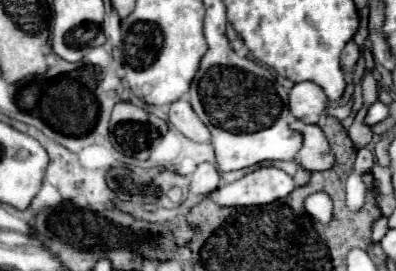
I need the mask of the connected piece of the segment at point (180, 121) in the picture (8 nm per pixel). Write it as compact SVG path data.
M180 98L174 104L170 104L170 124L194 142L208 142L210 140L210 130L194 114L194 110L186 98Z

